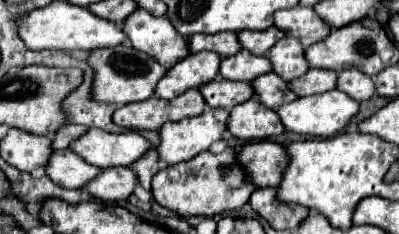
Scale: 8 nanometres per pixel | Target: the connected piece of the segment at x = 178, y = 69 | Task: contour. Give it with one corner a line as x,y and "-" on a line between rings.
192,53
166,71
166,77
158,81
154,95
168,101
186,89
196,89
218,75
218,65
220,57
216,53

